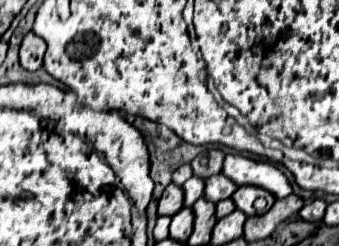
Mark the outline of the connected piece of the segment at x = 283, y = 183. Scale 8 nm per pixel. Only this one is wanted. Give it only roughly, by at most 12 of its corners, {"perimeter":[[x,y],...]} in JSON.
{"perimeter":[[228,154],[224,170],[238,186],[252,184],[276,198],[292,194],[286,176],[268,162]]}

